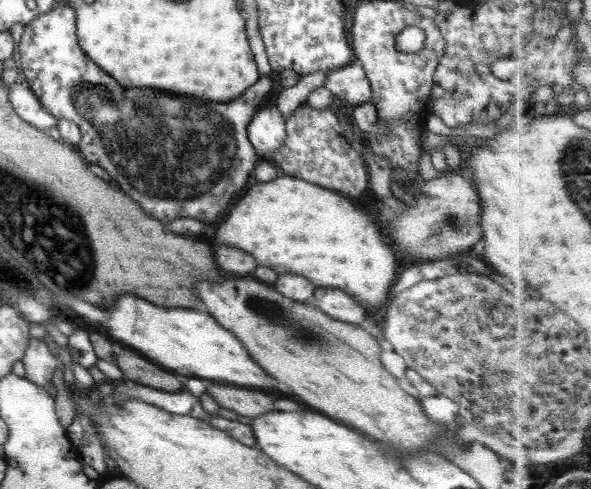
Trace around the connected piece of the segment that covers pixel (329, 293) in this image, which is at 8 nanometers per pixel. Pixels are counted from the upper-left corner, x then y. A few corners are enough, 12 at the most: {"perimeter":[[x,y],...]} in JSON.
{"perimeter":[[337,288],[315,289],[309,305],[343,323],[359,325],[361,302]]}

